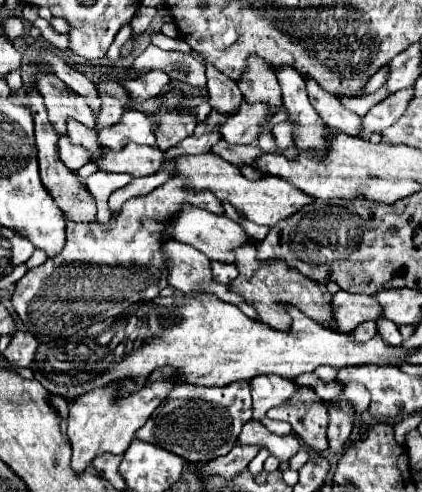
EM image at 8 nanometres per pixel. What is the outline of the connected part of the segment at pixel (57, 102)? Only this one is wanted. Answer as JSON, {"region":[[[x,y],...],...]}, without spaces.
{"region":[[[42,68],[36,72],[36,84],[40,94],[44,96],[44,104],[48,110],[48,118],[54,124],[56,132],[66,132],[66,120],[74,118],[86,126],[94,128],[94,112],[86,104],[86,100],[68,88],[56,74]]]}

